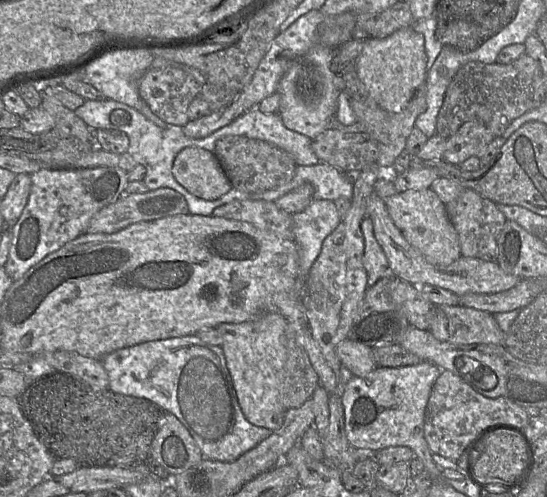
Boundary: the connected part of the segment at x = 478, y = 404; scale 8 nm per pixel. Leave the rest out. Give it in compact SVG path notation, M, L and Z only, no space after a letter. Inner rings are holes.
M447 369L434 382L425 412L424 437L432 453L457 461L468 442L484 427L513 424L525 427L529 416L524 407L506 397L485 397Z

